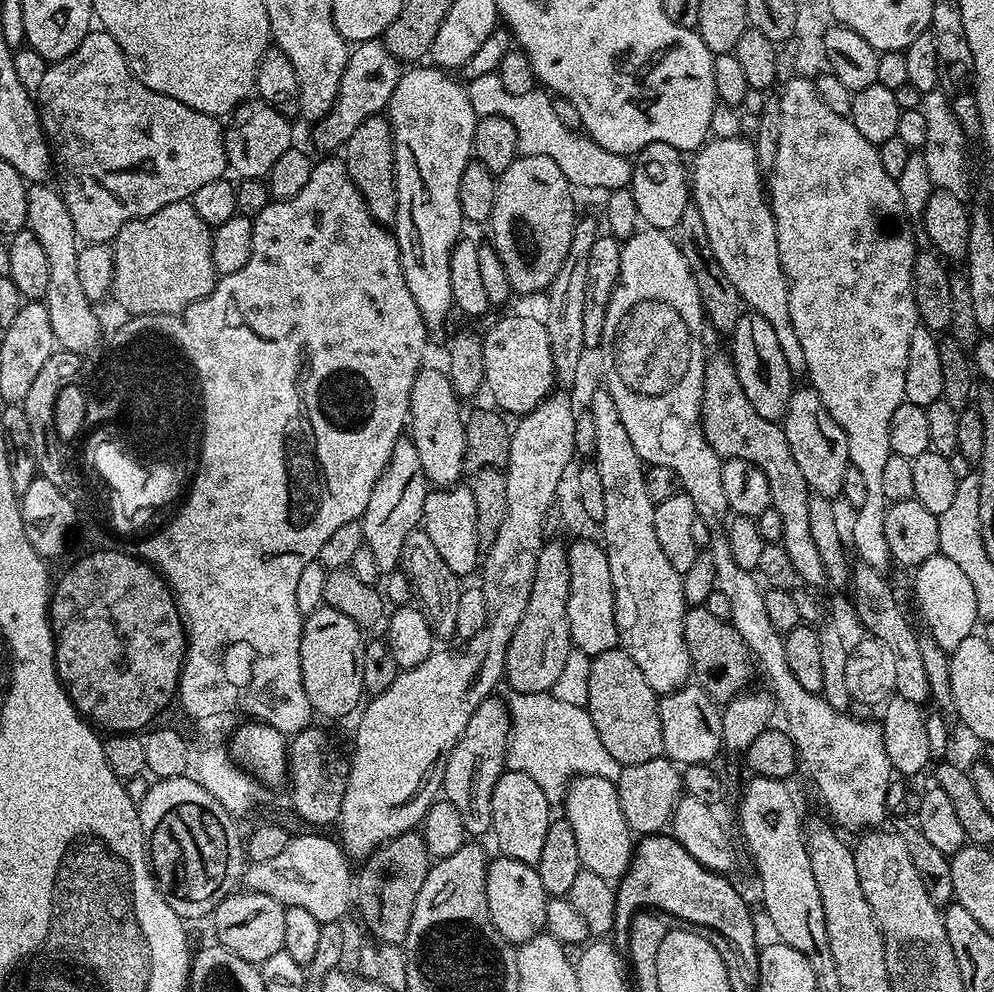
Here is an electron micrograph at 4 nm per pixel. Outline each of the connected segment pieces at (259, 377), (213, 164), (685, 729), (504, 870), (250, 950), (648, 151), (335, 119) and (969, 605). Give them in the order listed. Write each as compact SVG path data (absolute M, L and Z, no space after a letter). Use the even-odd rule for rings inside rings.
M339 159L324 160L321 164L319 161L313 167L310 182L306 182L294 198L272 200L266 210L254 217L252 225L254 250L250 250L250 262L235 274L219 277L209 296L163 321L167 333L174 334L184 348L188 348L188 356L196 359L204 376L208 399L208 444L204 444L204 472L200 472L200 480L196 480L196 492L192 492L188 508L180 512L176 524L166 526L162 533L154 531L154 539L145 542L139 555L164 577L184 624L186 651L184 667L180 669L178 704L184 707L185 714L196 720L208 720L223 712L245 712L248 715L245 717L274 726L279 732L295 734L309 727L314 719L310 698L306 698L306 686L302 682L300 643L304 616L298 610L298 578L302 569L319 557L326 538L330 538L338 526L346 526L346 522L363 517L366 502L370 502L370 494L374 494L374 486L390 462L394 442L409 423L410 390L425 363L424 351L428 348L430 329L424 325L422 314L418 314L410 286L406 286L395 235L368 213L358 186L354 186Z
M92 30L76 50L66 58L49 63L43 75L42 84L38 91L38 111L40 126L44 130L52 154L55 179L60 179L58 191L66 202L66 210L70 210L70 218L74 222L74 230L81 241L90 244L108 244L115 241L117 234L132 220L139 220L142 216L149 216L162 206L170 206L179 200L188 200L201 186L221 179L228 168L228 159L224 149L224 128L215 116L207 116L166 94L158 94L158 90L150 90L140 79L132 73L124 51L118 46L116 39L103 30Z
M685 686L661 695L659 702L664 756L677 766L715 761L715 756L722 752L721 709L717 701L709 698L699 686Z
M497 855L489 863L486 874L486 902L488 913L496 929L508 943L519 946L528 939L545 931L546 906L550 897L538 878L535 867L511 860L509 856Z
M247 890L233 891L211 913L210 921L216 927L215 943L238 954L246 962L259 966L266 958L284 951L286 942L286 914L284 905L266 894Z
M648 144L635 153L632 166L631 192L638 206L643 223L657 230L675 229L682 210L690 202L690 172L685 157L669 144Z
M379 39L361 40L349 51L346 70L342 70L342 82L338 88L334 106L315 125L316 144L320 148L339 149L350 134L366 122L366 118L381 115L387 109L402 75L401 61Z
M939 554L926 558L926 562L915 569L914 576L912 592L916 595L916 608L928 627L925 628L927 635L932 636L944 652L951 654L964 638L977 631L974 586L970 586L970 578L966 578L966 573L956 563Z

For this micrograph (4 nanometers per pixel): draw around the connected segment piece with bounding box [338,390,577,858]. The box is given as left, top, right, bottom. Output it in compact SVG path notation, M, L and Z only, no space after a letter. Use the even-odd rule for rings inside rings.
M553 391L534 410L523 413L511 429L510 458L506 465L506 518L498 526L494 542L483 553L482 571L479 573L479 587L486 594L486 626L474 634L474 638L463 641L461 648L449 652L433 650L418 666L403 669L382 690L382 694L371 697L359 713L360 725L356 728L356 749L347 765L348 781L346 794L342 798L342 810L338 821L339 843L349 857L367 858L380 845L393 840L404 832L413 831L423 821L428 807L441 795L444 783L442 765L454 750L466 722L470 722L474 710L484 700L493 695L496 683L505 679L504 663L510 638L526 614L530 602L530 590L534 582L534 570L538 566L538 554L545 546L544 527L548 524L548 511L557 503L556 491L561 481L562 470L574 460L574 422L577 409L572 408L572 400L564 392Z

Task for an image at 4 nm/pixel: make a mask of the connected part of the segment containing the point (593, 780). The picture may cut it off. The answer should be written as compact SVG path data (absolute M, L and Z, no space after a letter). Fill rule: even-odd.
M576 776L567 785L562 801L563 819L570 822L574 838L578 842L578 858L581 865L594 874L616 882L632 861L634 833L622 814L622 802L618 802L618 790L615 783L597 776Z

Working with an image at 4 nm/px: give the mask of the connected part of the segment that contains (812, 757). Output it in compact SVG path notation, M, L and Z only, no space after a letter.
M713 535L710 551L716 571L715 587L730 598L730 623L742 634L746 646L752 651L755 663L768 675L770 691L775 703L784 711L786 731L796 744L799 763L812 775L824 804L828 807L831 823L845 833L863 833L875 829L889 815L886 794L887 786L894 779L890 758L884 749L883 730L879 723L855 720L847 711L830 706L823 695L804 689L798 678L790 674L786 666L784 636L774 630L766 615L765 589L761 581L749 569L734 562L730 554L727 535Z

